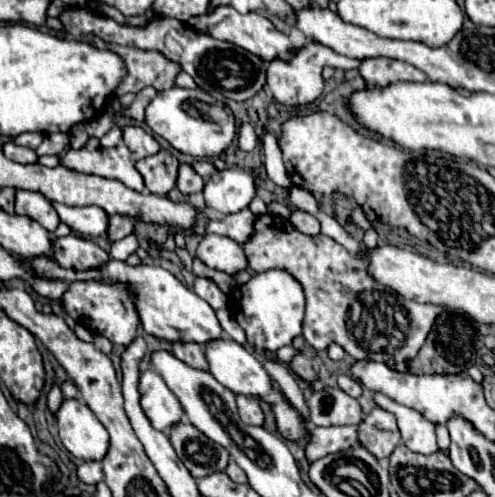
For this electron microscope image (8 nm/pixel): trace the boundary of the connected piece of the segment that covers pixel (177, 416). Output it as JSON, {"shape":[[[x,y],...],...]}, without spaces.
{"shape":[[[145,370],[139,376],[139,394],[141,394],[141,408],[149,418],[151,426],[167,432],[173,424],[177,424],[183,416],[183,408],[177,396],[167,388],[165,380],[153,372]]]}

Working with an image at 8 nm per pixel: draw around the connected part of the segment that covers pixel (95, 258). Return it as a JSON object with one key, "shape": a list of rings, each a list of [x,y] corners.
{"shape":[[[69,234],[65,238],[53,238],[53,258],[63,268],[99,268],[109,260],[109,254],[95,242]]]}

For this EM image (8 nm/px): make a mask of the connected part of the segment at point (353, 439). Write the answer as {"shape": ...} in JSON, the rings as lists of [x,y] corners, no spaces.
{"shape":[[[357,426],[311,428],[305,446],[305,458],[315,462],[327,454],[335,454],[337,450],[343,452],[351,446],[357,446]]]}

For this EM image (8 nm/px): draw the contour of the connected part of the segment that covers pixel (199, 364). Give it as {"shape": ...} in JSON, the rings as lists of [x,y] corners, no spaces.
{"shape":[[[173,342],[173,354],[193,368],[209,370],[209,364],[203,356],[203,346],[197,342]]]}

